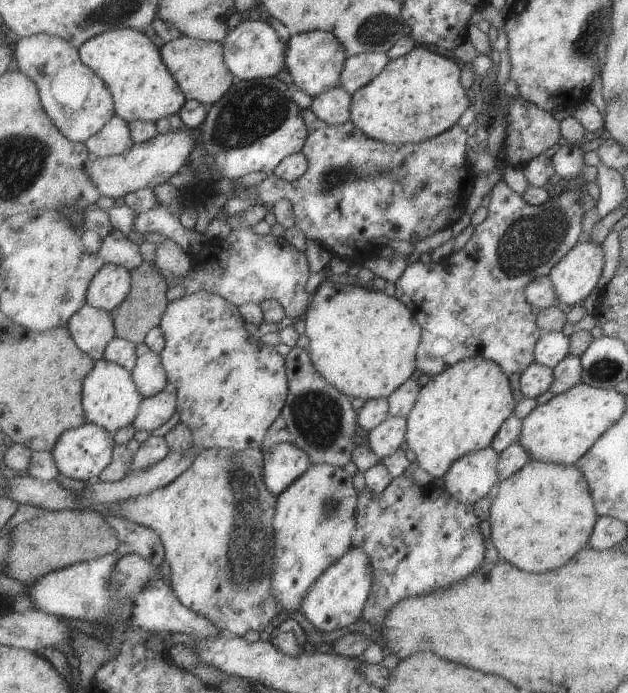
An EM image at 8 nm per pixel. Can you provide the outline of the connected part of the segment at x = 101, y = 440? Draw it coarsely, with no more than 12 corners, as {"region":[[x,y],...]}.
{"region":[[85,423],[52,450],[60,474],[98,478],[114,459],[116,436]]}

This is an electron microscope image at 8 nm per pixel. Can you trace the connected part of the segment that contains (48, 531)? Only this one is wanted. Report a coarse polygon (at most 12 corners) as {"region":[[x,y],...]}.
{"region":[[95,509],[13,530],[6,573],[27,586],[107,556],[120,534]]}

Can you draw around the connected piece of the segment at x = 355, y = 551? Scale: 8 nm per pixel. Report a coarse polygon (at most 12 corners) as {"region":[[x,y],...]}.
{"region":[[347,549],[311,585],[301,612],[319,631],[361,618],[372,565]]}

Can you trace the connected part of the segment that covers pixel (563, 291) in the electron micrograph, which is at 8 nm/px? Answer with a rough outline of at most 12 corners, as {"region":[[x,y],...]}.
{"region":[[595,241],[576,243],[549,280],[560,307],[593,290],[603,266]]}

